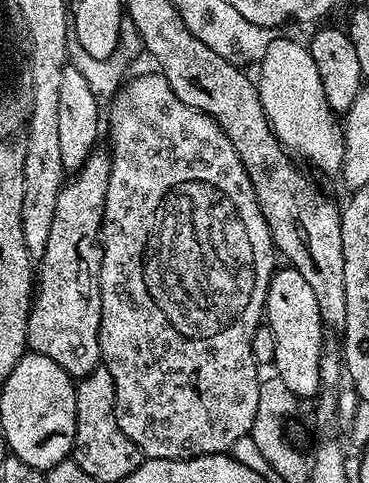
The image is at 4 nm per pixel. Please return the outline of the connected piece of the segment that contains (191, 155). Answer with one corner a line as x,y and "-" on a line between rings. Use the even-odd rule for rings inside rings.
153,73
153,75
136,75
132,80
130,79
112,96
110,100
110,106
112,108
109,111
107,108
106,111
106,139
108,135
109,141
112,142
112,151
110,150
112,168
110,169
110,181
106,185
106,205
104,206
104,221
102,224
102,250
104,256
100,262
100,292
102,293
100,361
103,367
110,369
110,377
114,377
118,425
122,425
122,433
126,433
126,437
130,437
130,441
134,441
134,445
138,445
141,456
150,459
197,459
203,455
223,455
231,452
233,450
231,447
239,439
247,440
251,436
252,426
254,425
254,413
258,413
258,393
260,392
262,379
261,376
256,376
258,364
252,352
252,338
257,327
261,326
262,320
266,315
264,302
268,296
268,286
272,280
272,272
277,270
278,267
278,262
276,263
278,252
272,246
270,229
258,209
258,201
254,197
254,189
250,185
250,177
246,173
246,169
242,165
238,153
234,153
234,145
230,145
230,137
226,137
226,133
222,133
220,126
209,115
202,113
198,109
194,109
190,105
186,105
182,101
178,101
178,97
174,97
174,89
170,89
170,85
164,75

